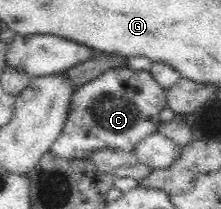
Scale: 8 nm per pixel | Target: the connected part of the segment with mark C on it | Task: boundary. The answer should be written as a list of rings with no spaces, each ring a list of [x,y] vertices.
[[[125,65],[121,68],[106,69],[95,79],[81,84],[70,97],[65,123],[61,133],[51,147],[50,153],[63,159],[88,159],[95,149],[123,149],[134,151],[144,137],[157,131],[159,112],[166,107],[164,89],[157,85],[150,71],[131,70]]]

